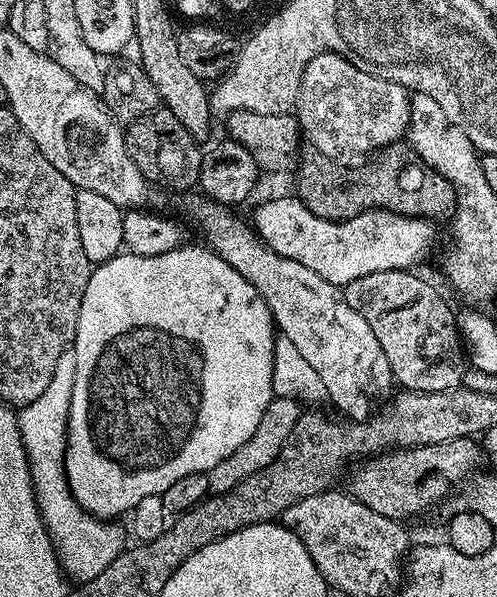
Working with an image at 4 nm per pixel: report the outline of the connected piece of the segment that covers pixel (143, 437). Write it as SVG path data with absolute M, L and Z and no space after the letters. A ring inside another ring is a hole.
M183 246L168 250L168 254L155 256L132 256L117 254L103 264L97 265L88 278L84 298L80 302L80 318L72 347L76 354L76 378L72 386L70 413L66 423L66 481L74 500L85 512L100 520L113 521L114 516L124 517L137 506L137 503L152 495L161 496L168 486L173 486L179 478L188 478L188 474L209 473L217 464L224 462L248 438L252 438L260 418L270 401L275 399L272 386L272 358L276 325L267 308L264 298L237 272L222 256L218 256L209 247L189 248ZM90 432L98 443L98 448L110 460L90 460Z

